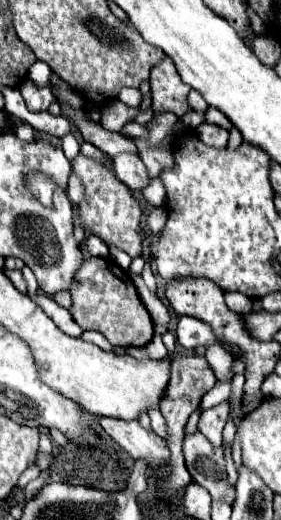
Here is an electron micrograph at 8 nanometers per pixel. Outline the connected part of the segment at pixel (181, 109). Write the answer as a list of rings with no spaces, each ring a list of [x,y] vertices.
[[[164,59],[156,69],[152,69],[150,75],[150,87],[152,87],[152,109],[154,113],[172,111],[178,117],[182,117],[188,107],[188,91],[190,87],[182,83],[172,59]]]

